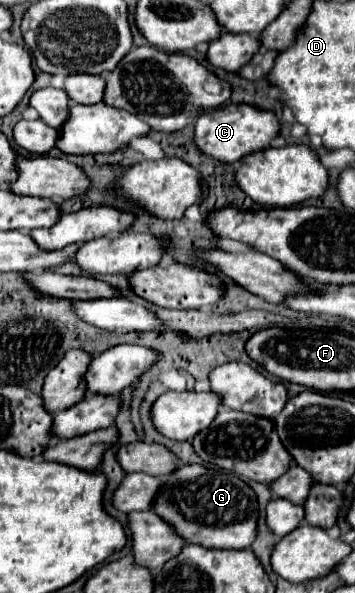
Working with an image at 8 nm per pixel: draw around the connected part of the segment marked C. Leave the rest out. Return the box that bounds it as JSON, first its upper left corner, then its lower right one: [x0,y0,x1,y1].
[195,104,279,164]

